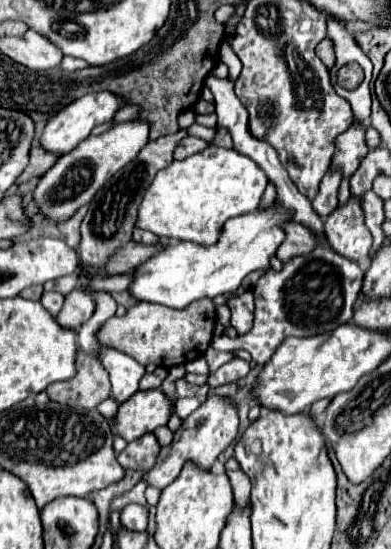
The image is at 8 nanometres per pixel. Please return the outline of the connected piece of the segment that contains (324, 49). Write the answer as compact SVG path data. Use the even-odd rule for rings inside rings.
M328 37L318 43L316 55L320 57L320 61L322 61L328 69L334 67L334 45L330 45L330 39L328 39Z

